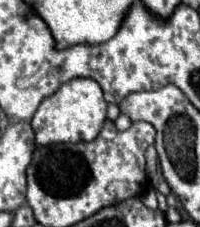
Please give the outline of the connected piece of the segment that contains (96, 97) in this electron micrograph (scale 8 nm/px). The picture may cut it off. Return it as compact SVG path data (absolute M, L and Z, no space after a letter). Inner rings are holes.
M73 78L61 84L51 96L43 98L39 104L31 126L35 130L37 144L57 144L57 142L89 142L97 136L105 122L107 102L103 98L101 86L93 78Z

